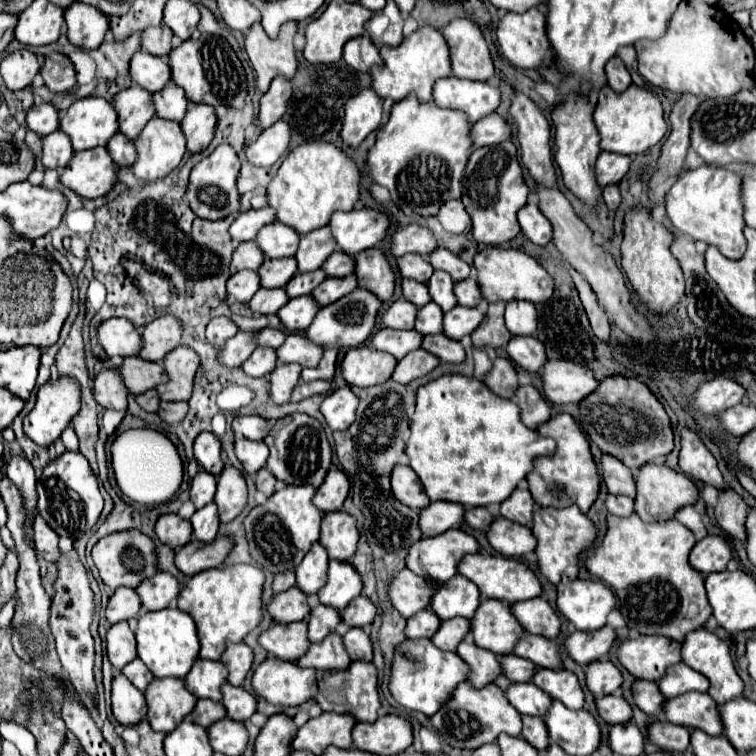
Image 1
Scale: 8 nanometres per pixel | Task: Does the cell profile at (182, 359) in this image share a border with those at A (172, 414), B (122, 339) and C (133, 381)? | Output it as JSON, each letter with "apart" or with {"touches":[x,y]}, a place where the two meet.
{"A":{"touches":[174,400]},"B":"apart","C":{"touches":[166,373]}}

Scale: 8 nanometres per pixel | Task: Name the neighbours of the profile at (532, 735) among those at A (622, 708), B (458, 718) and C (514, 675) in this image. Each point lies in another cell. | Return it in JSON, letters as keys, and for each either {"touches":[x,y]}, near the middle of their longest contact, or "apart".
{"A":"apart","B":{"touches":[522,725]},"C":"apart"}

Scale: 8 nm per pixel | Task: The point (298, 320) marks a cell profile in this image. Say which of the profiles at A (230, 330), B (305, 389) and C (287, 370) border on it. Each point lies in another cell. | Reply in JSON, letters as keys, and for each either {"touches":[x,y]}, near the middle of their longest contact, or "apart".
{"A":"apart","B":"apart","C":"apart"}

